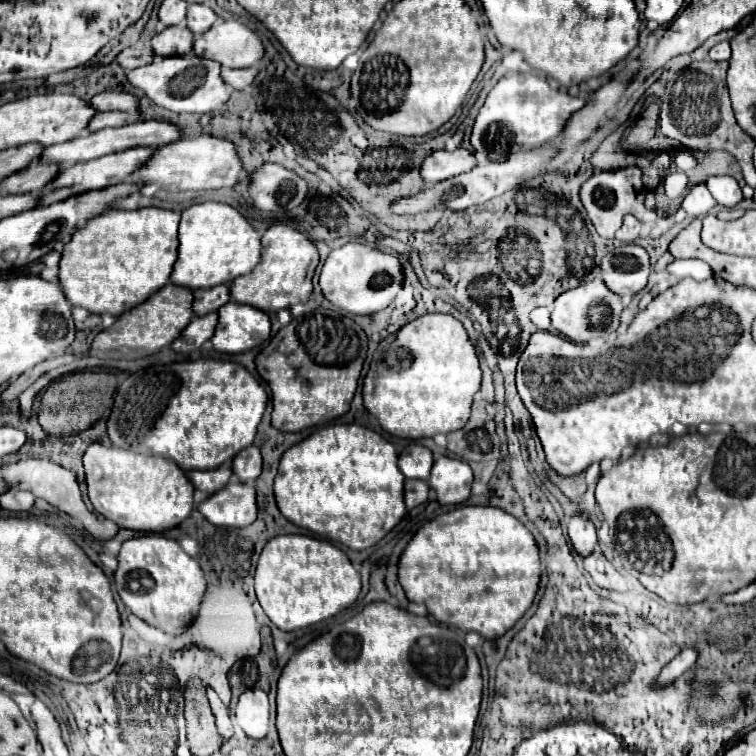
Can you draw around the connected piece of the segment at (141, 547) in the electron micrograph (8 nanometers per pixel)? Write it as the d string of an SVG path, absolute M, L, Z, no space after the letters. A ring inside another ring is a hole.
M159 535L133 537L121 545L117 561L117 593L137 617L173 635L181 633L193 621L207 583L199 563L189 557L177 541Z

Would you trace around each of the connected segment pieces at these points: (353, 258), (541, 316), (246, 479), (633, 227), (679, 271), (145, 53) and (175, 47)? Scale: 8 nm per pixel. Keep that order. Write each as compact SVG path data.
M347 243L331 251L319 277L319 285L325 299L329 299L335 307L355 315L373 315L385 309L399 293L401 283L403 269L399 259L395 255L383 253L361 243Z
M539 307L530 313L530 319L539 329L549 329L551 321L549 321L549 309L547 307Z
M255 445L243 449L243 453L239 453L235 459L233 459L233 473L237 475L239 481L243 483L253 483L259 475L261 475L261 465L263 465L263 459L261 459L261 453Z
M625 217L625 221L623 221L623 225L621 225L621 229L617 231L617 239L619 241L633 241L633 239L637 239L637 235L639 235L639 221L635 219L635 217Z
M675 259L671 265L667 265L667 271L677 279L685 279L685 277L707 279L709 275L713 275L711 267L701 259Z
M143 45L143 47L133 47L133 49L121 51L115 61L117 61L123 69L133 69L133 67L151 63L151 61L153 61L153 53L151 53L151 47L147 47L147 45Z
M165 27L153 37L153 49L157 53L189 53L193 33L187 27Z

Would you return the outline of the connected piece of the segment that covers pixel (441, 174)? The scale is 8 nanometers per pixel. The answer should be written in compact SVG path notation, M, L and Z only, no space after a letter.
M459 147L455 151L441 149L441 151L435 151L425 157L419 173L425 183L433 185L435 181L443 181L447 177L455 177L459 173L465 173L467 169L473 169L475 163L477 163L475 157L463 147Z

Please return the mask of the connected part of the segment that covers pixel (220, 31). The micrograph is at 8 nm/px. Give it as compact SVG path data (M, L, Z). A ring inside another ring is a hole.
M217 21L205 33L195 35L193 51L223 67L251 67L263 57L263 43L237 21Z

